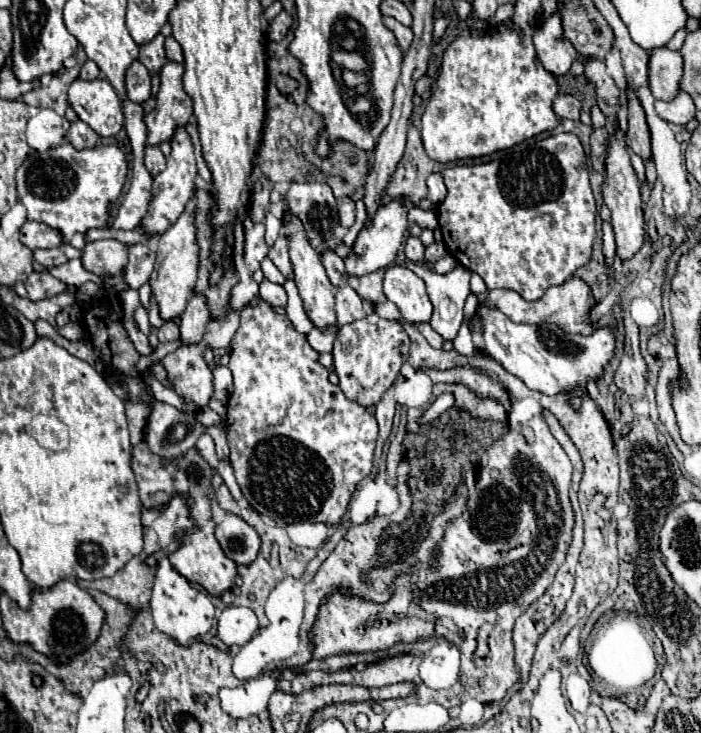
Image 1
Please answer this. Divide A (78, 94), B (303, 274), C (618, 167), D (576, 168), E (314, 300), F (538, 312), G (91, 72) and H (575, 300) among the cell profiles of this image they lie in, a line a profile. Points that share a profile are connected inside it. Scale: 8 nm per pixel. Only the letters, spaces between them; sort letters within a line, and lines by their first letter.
A
B E
C
D
F H
G

